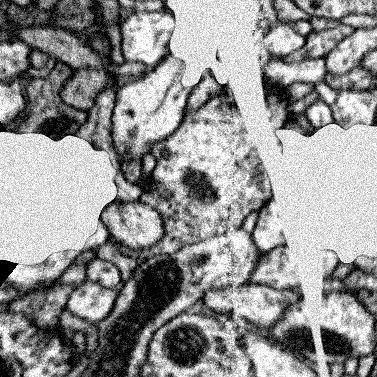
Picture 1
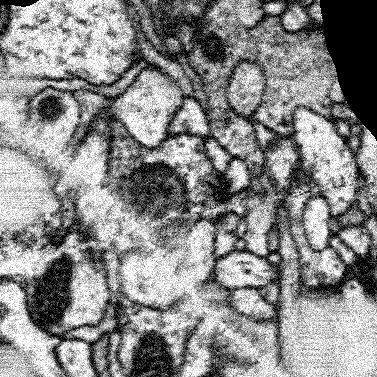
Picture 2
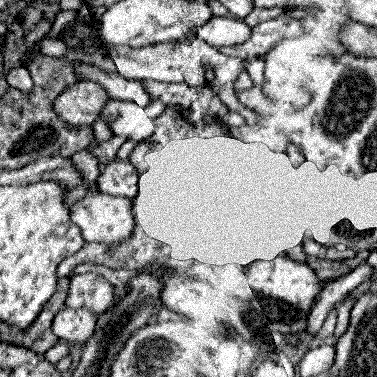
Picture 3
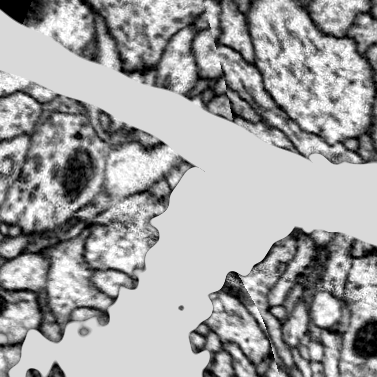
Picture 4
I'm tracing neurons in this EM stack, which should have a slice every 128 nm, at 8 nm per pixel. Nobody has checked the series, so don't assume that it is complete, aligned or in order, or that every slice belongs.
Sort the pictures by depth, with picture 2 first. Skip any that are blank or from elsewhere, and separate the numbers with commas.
2, 3, 1, 4

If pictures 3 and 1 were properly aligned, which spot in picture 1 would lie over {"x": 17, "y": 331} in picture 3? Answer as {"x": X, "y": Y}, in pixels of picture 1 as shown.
{"x": 28, "y": 321}

